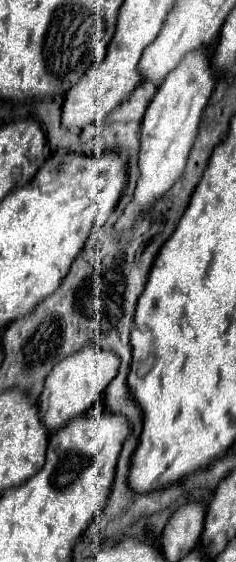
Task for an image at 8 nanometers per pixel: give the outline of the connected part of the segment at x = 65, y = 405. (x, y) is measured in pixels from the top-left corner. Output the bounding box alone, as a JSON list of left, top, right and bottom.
[40,346,120,432]

